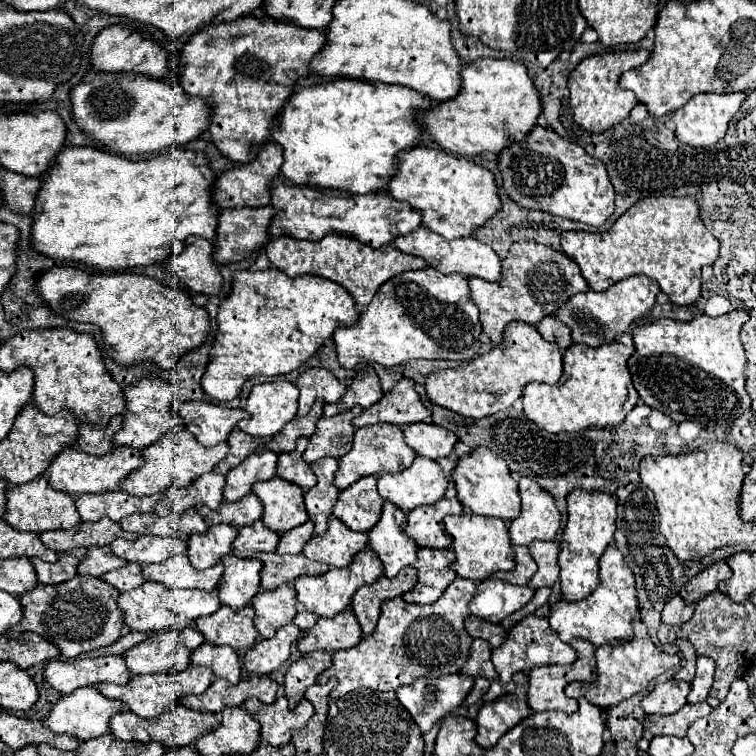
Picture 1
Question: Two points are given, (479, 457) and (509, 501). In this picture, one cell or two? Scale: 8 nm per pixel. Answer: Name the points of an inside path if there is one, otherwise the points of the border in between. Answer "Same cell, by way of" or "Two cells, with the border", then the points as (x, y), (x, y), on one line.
Same cell, by way of (486, 460), (499, 488)

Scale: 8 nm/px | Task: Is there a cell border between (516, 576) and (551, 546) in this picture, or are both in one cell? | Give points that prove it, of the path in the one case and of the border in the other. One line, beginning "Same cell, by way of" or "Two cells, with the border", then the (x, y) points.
Two cells, with the border (527, 586), (527, 583), (529, 583), (529, 579), (533, 577), (534, 572), (537, 570), (537, 564), (533, 561), (533, 558), (529, 553), (528, 547)

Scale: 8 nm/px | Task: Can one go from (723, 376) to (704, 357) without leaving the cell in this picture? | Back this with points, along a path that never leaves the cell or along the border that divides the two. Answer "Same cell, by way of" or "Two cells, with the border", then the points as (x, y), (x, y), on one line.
Same cell, by way of (711, 366)

